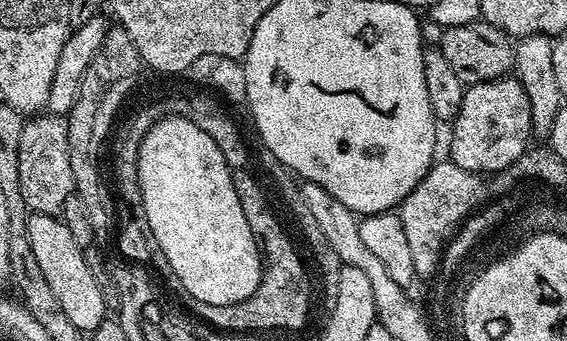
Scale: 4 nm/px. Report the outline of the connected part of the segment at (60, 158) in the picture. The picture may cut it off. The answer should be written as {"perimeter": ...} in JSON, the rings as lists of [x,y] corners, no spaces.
{"perimeter":[[[36,114],[23,121],[18,140],[18,179],[29,213],[59,217],[63,204],[74,195],[74,170],[70,166],[68,122],[63,116]]]}

